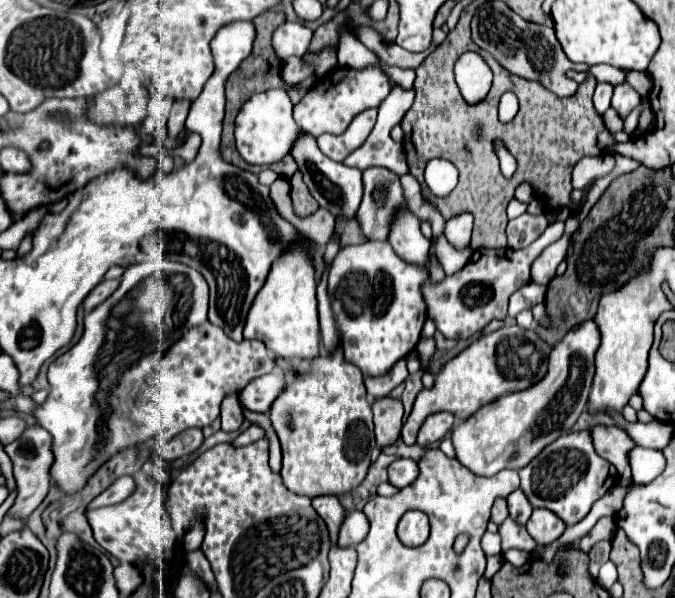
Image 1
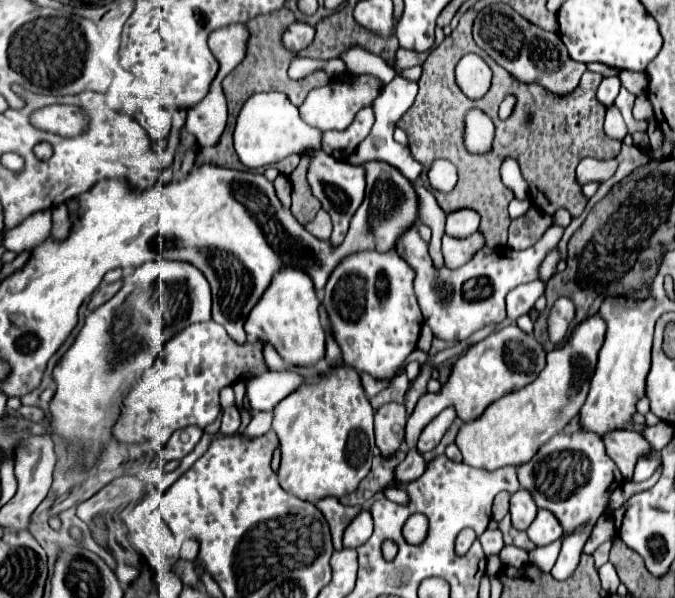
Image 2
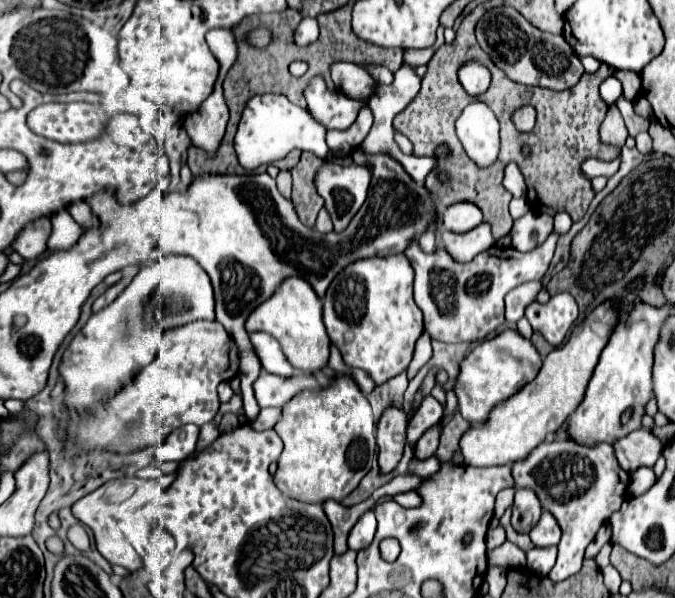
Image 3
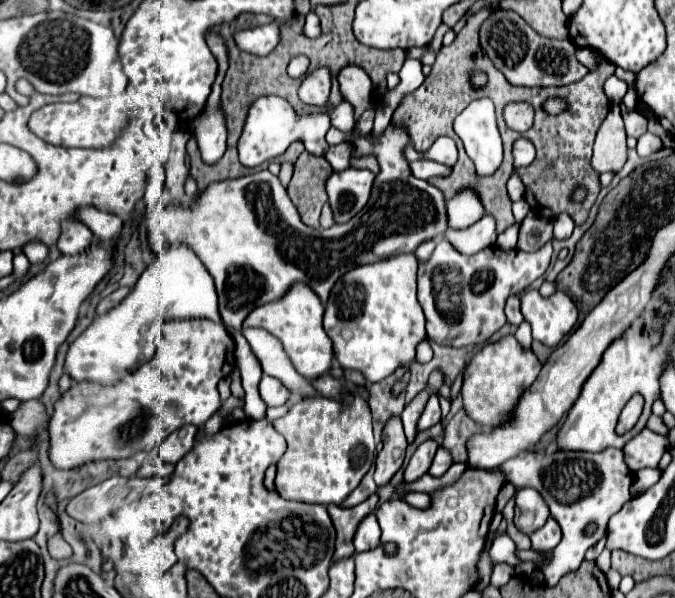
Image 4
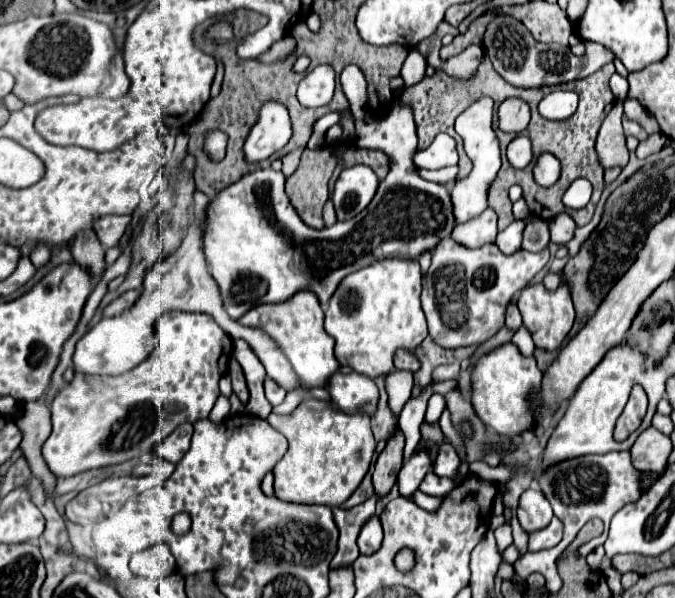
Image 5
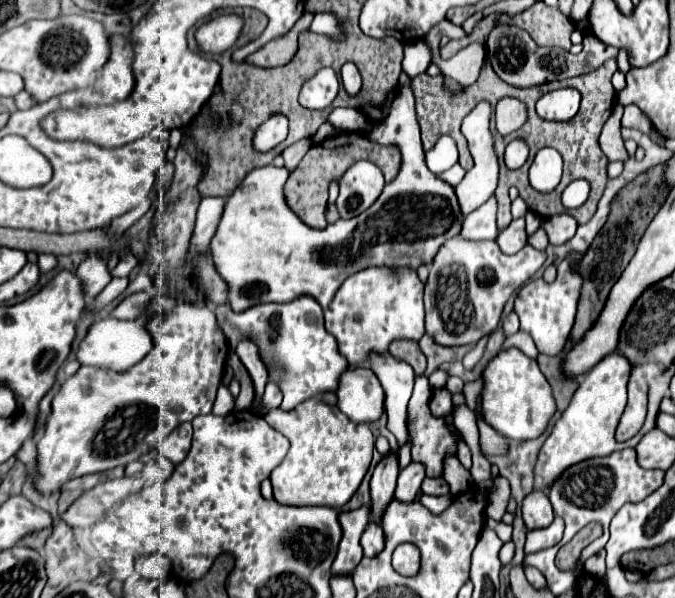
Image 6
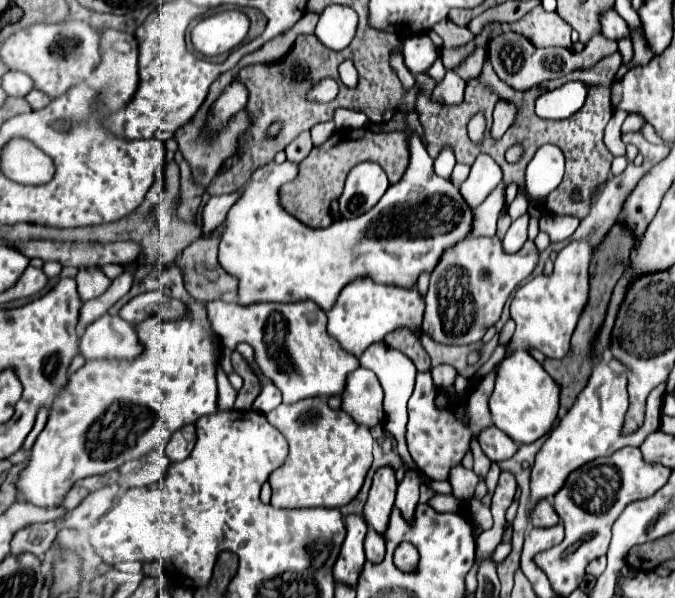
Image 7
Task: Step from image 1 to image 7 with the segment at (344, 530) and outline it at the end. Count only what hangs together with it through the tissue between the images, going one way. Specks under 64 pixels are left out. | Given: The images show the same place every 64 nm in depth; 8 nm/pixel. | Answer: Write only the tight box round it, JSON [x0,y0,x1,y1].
[364,528,386,562]

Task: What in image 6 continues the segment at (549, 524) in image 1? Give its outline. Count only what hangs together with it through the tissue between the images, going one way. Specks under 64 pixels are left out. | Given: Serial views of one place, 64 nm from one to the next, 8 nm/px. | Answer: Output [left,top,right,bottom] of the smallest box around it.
[524,516,564,554]

